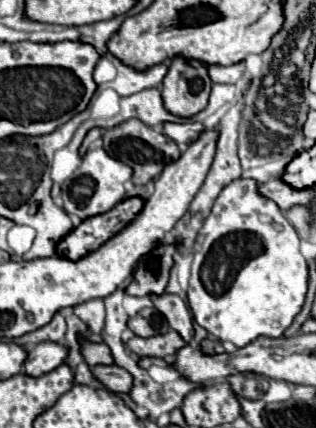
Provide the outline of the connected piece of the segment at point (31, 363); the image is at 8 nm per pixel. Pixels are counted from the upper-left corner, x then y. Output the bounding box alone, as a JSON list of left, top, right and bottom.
[24,342,68,378]

